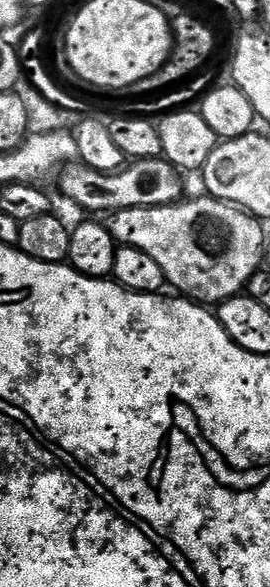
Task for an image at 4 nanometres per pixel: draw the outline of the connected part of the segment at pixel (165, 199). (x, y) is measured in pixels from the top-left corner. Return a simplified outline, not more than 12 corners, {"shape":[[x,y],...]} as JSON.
{"shape":[[163,157],[118,173],[72,163],[59,189],[75,205],[114,211],[174,205],[180,170]]}

